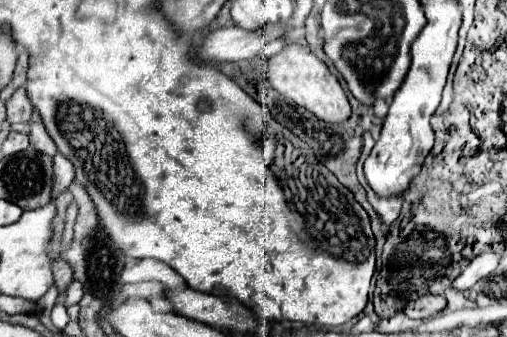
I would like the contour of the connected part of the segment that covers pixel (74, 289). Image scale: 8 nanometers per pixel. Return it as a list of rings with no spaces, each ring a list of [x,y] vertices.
[[[74,280],[74,282],[70,284],[70,288],[68,288],[68,294],[66,294],[66,302],[64,302],[64,306],[68,308],[68,306],[72,306],[72,304],[78,304],[80,298],[82,298],[82,284],[80,284],[78,280]]]

